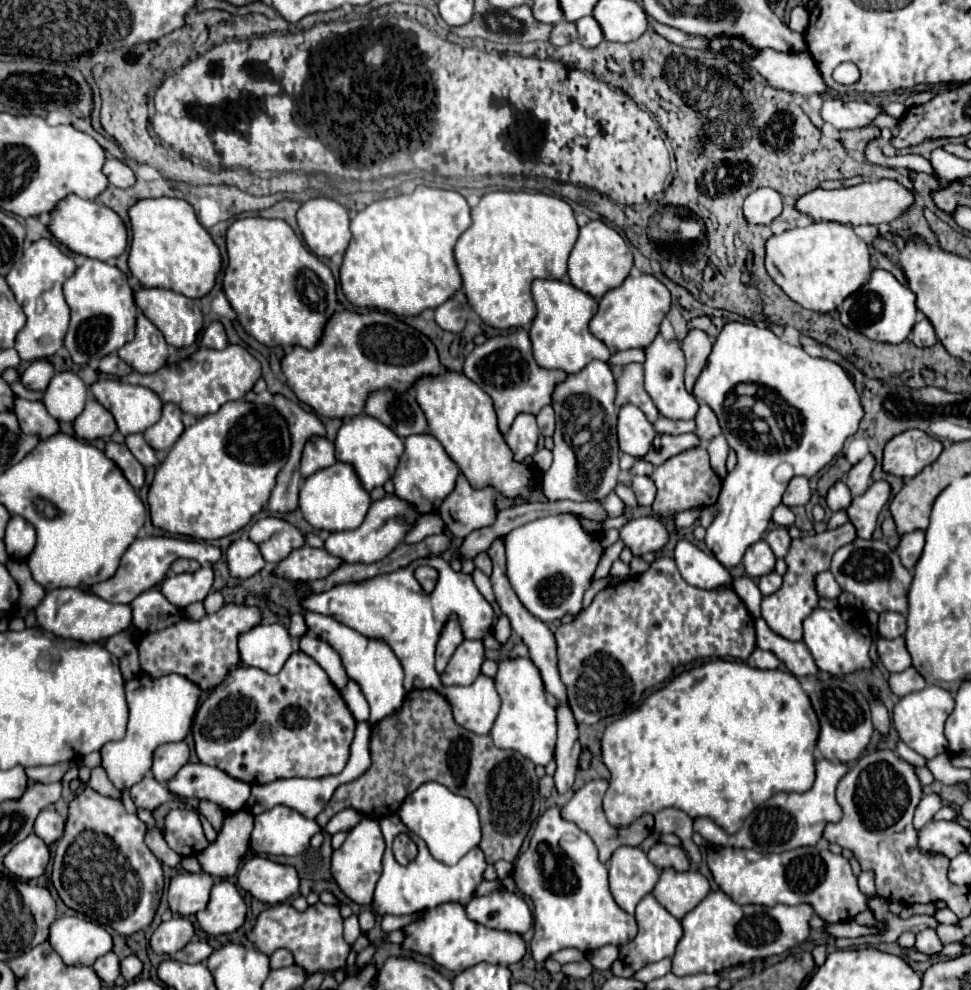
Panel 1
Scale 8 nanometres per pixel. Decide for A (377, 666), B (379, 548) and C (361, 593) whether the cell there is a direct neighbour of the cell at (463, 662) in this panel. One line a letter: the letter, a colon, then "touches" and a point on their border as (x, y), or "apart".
A: apart
B: apart
C: touches (472, 639)

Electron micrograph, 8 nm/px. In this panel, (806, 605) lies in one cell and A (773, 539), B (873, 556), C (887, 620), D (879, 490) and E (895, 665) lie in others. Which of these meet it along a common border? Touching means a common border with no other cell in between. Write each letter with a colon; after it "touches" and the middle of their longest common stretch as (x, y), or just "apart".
A: touches (788, 548)
B: touches (838, 549)
C: apart
D: touches (854, 527)
E: apart

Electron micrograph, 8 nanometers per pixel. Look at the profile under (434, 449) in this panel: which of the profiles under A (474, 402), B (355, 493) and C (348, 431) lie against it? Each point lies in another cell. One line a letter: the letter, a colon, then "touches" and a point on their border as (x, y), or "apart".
A: touches (445, 450)
B: apart
C: touches (399, 459)

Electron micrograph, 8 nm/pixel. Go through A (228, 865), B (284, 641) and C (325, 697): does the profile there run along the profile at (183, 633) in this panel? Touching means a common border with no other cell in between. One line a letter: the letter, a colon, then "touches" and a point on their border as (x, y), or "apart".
A: apart
B: touches (239, 635)
C: touches (224, 676)

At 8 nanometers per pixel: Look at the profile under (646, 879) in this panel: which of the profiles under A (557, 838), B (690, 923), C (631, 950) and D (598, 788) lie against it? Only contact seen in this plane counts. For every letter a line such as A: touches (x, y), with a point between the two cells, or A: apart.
A: touches (612, 895)
B: apart
C: touches (640, 900)
D: touches (619, 847)

